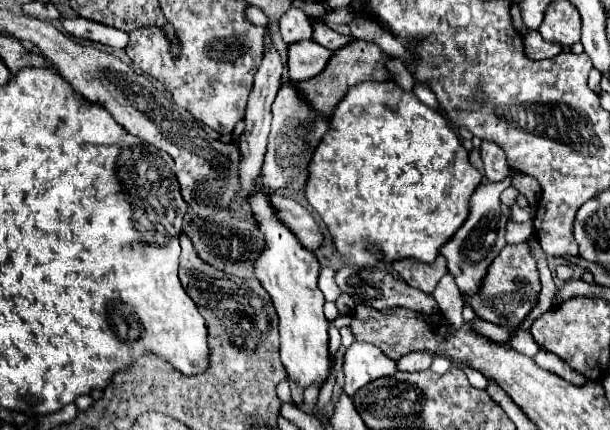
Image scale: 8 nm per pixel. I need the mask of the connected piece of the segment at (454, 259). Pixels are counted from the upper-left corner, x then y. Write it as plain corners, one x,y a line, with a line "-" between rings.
512,171
511,176
500,182
489,182
483,180
483,184
475,190
473,198
471,198
471,212
469,218
465,220
465,224
457,230
455,238
451,238
443,248
441,248
441,256
445,256
447,260
447,270
449,274
453,274
455,284
461,292
461,296
471,296
479,292
481,280
487,274
489,264
495,260
495,256
503,250
505,246
505,224
507,218
501,216
501,200
499,194
511,186
512,178
517,174

